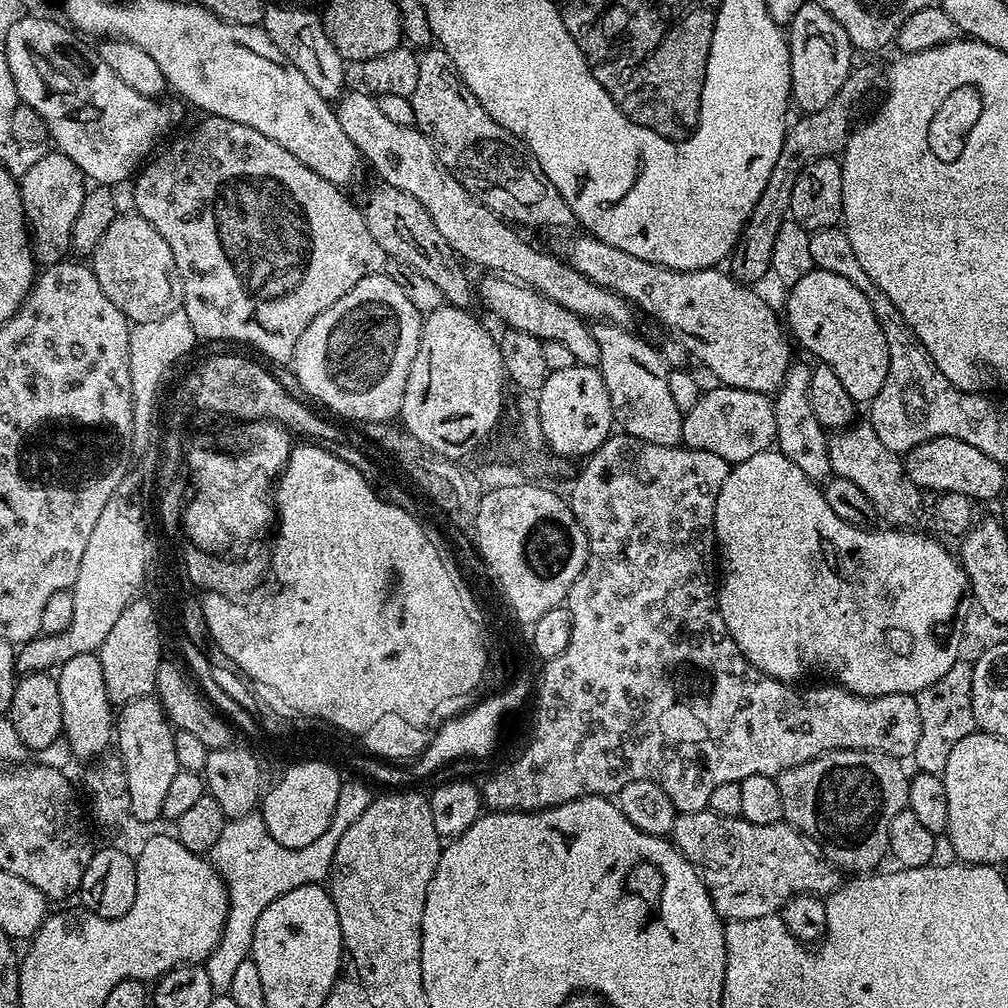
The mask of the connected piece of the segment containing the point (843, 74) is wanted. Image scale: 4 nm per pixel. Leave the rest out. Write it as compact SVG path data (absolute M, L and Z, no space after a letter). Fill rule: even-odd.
M805 2L794 14L786 28L788 53L790 54L790 78L792 79L792 100L801 113L822 110L830 98L842 90L848 73L854 67L854 49L846 30L831 16L823 3Z

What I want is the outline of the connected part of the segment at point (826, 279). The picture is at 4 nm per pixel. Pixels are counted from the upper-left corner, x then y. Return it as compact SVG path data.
M817 267L806 278L791 284L787 292L786 324L794 340L796 335L795 343L813 352L819 363L830 366L852 400L870 402L882 390L882 382L886 382L890 350L866 294L854 282L846 282L842 274L830 274Z

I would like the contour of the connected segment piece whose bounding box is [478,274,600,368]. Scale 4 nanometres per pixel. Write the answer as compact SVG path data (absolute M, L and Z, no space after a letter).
M484 274L478 280L478 296L484 299L484 304L509 328L526 330L526 334L534 334L539 340L560 342L574 354L576 363L586 368L596 368L600 362L598 342L594 342L591 327L581 317L574 315L570 310L558 306L550 298L538 294L533 288L521 284L509 277L499 274Z

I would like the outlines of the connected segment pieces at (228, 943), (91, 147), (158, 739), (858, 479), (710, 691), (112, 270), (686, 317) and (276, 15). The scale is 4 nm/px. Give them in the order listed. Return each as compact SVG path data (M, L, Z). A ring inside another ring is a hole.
M345 779L341 783L334 818L330 826L326 826L326 834L322 834L322 838L318 838L315 842L310 842L310 846L301 848L282 846L270 834L264 817L259 811L225 823L222 835L218 837L218 842L214 842L210 853L212 867L228 887L228 921L220 945L212 951L206 961L213 993L227 993L237 966L243 960L249 959L254 926L258 926L258 918L262 915L262 910L266 910L266 906L270 906L274 898L298 886L320 884L329 879L334 850L338 850L338 842L342 842L342 834L346 834L346 830L350 830L350 826L354 826L354 822L362 818L366 806L370 806L374 799L374 792L367 788L368 784L363 779L357 779Z
M96 70L88 104L42 104L44 96L40 92L34 90L28 98L32 100L32 108L42 114L51 143L56 143L53 145L74 161L89 181L100 186L125 183L141 167L142 161L153 155L152 147L168 128L168 108L160 104L164 102L130 90L114 70Z
M144 696L123 705L114 724L114 744L120 747L120 756L124 759L124 776L128 779L126 787L134 818L147 825L151 825L152 820L159 821L166 789L174 774L181 771L176 753L176 732L159 700Z
M860 423L839 429L829 437L828 453L833 475L854 482L862 494L873 503L877 517L882 518L883 523L884 520L888 523L885 525L896 530L919 529L920 515L924 512L921 489L910 482L899 453L887 450L882 440L874 433L871 423Z
M613 434L604 441L598 451L592 453L583 461L584 469L576 476L576 485L572 488L572 496L570 495L570 503L573 514L578 518L578 522L584 528L584 533L588 539L588 561L584 567L584 573L574 582L574 586L568 591L568 599L566 607L572 616L572 633L570 634L570 642L566 646L566 650L562 650L562 654L558 654L553 660L547 661L543 665L544 673L538 676L538 687L534 692L534 701L536 700L536 721L532 724L533 740L521 750L520 756L516 756L509 762L505 768L500 768L485 784L482 784L482 804L485 809L494 812L541 812L547 808L553 808L559 804L565 804L571 800L578 798L586 798L587 796L607 796L615 797L618 790L622 790L622 786L626 786L626 782L638 782L639 780L649 780L658 786L662 786L662 790L666 790L666 794L670 794L670 798L674 802L677 813L682 812L702 812L705 811L710 802L710 793L714 790L714 786L722 786L722 782L734 782L739 784L740 781L750 778L750 774L762 774L773 778L779 777L780 773L790 770L794 766L802 766L806 762L810 762L814 758L823 756L825 752L835 752L846 748L859 748L866 752L886 752L890 756L897 758L912 758L915 754L915 746L918 744L918 738L922 734L922 723L918 714L918 702L915 695L906 692L895 692L889 696L856 696L846 688L833 686L833 688L820 688L817 692L800 693L799 687L793 686L791 683L783 680L776 680L772 676L766 675L762 670L758 670L750 661L744 657L743 652L734 642L734 638L726 630L726 622L722 618L718 607L718 545L716 543L716 503L718 502L718 490L722 486L722 482L728 476L729 465L722 458L718 458L718 454L710 454L703 452L697 448L685 448L677 446L654 446L654 442L642 442L638 438L627 434Z
M135 210L118 214L114 222L110 222L110 230L102 234L98 246L90 253L90 267L98 278L98 286L102 286L102 294L106 294L132 324L154 322L166 318L166 314L181 311L184 291L174 254L170 254L166 238Z
M572 234L561 235L564 237L554 247L555 255L578 270L578 274L625 296L629 304L665 324L685 353L691 359L693 356L701 360L720 379L717 381L721 385L774 394L784 384L794 356L781 317L780 320L776 317L775 310L758 293L731 280L736 278L727 271L720 272L724 270L715 267L679 272L634 258L634 254L626 254L626 250L618 250L618 246L610 246L610 242L602 242L594 235L568 235Z
M268 6L264 10L262 27L264 33L274 42L274 46L278 46L278 50L282 50L282 54L286 54L286 58L290 58L290 62L294 62L298 70L302 70L306 82L310 82L310 86L314 86L314 90L318 90L318 94L322 94L324 100L339 101L346 88L344 85L346 62L342 54L338 54L334 42L330 42L319 11L311 12L308 8Z

